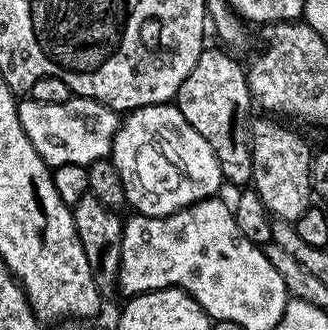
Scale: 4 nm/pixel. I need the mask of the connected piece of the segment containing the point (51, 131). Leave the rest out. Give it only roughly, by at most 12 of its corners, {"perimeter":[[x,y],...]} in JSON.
{"perimeter":[[91,98],[18,103],[48,166],[110,155],[121,121]]}

